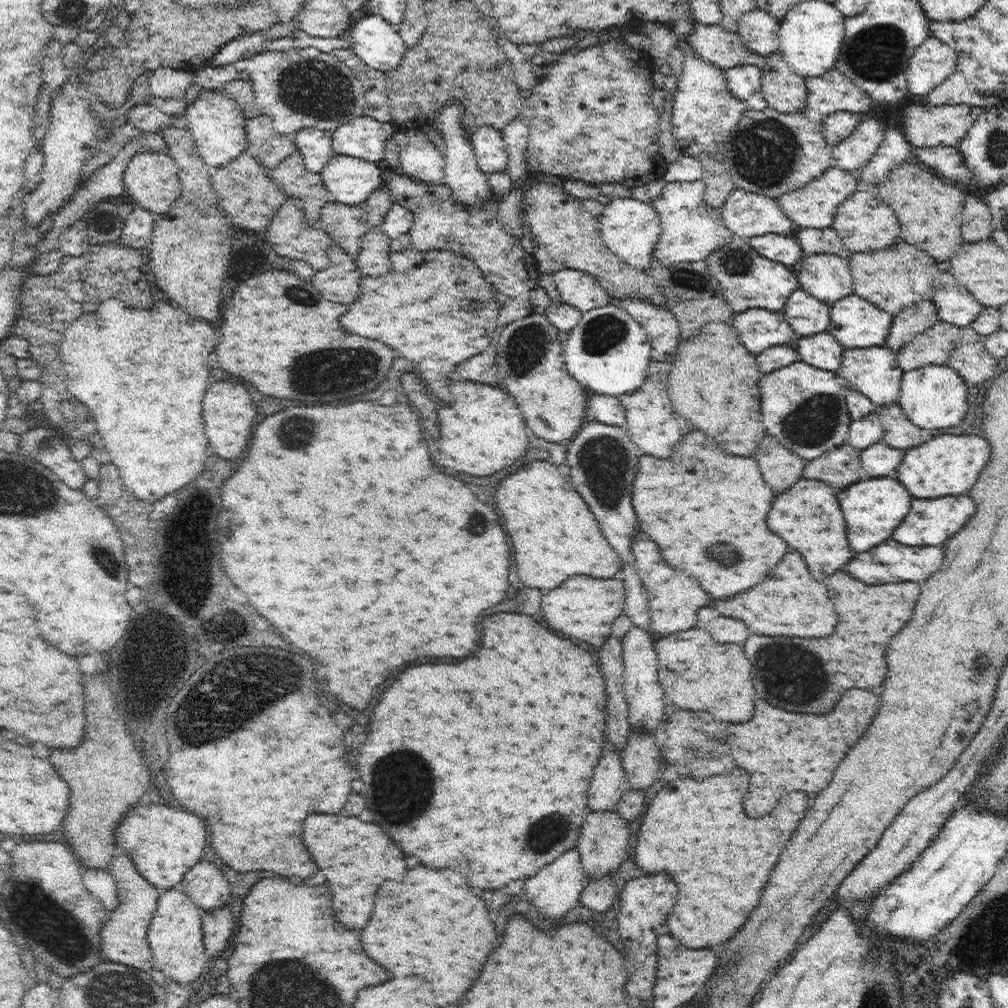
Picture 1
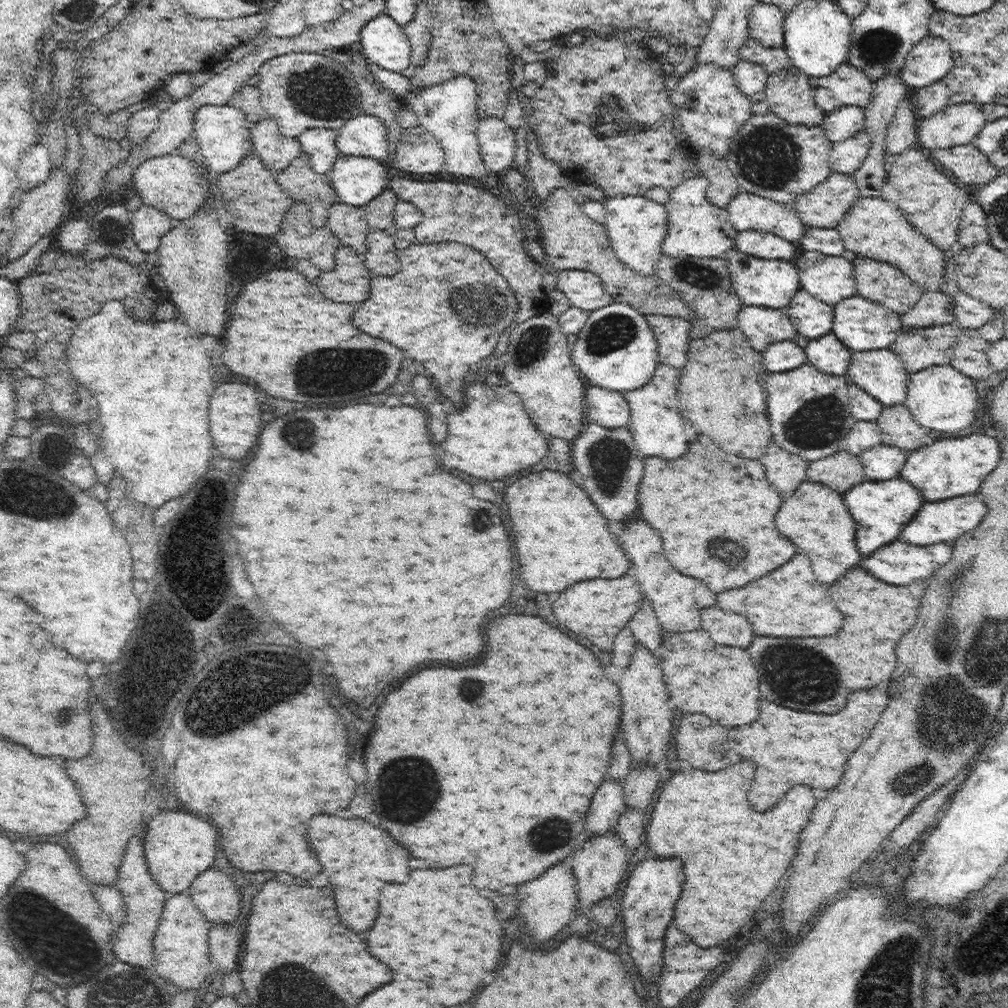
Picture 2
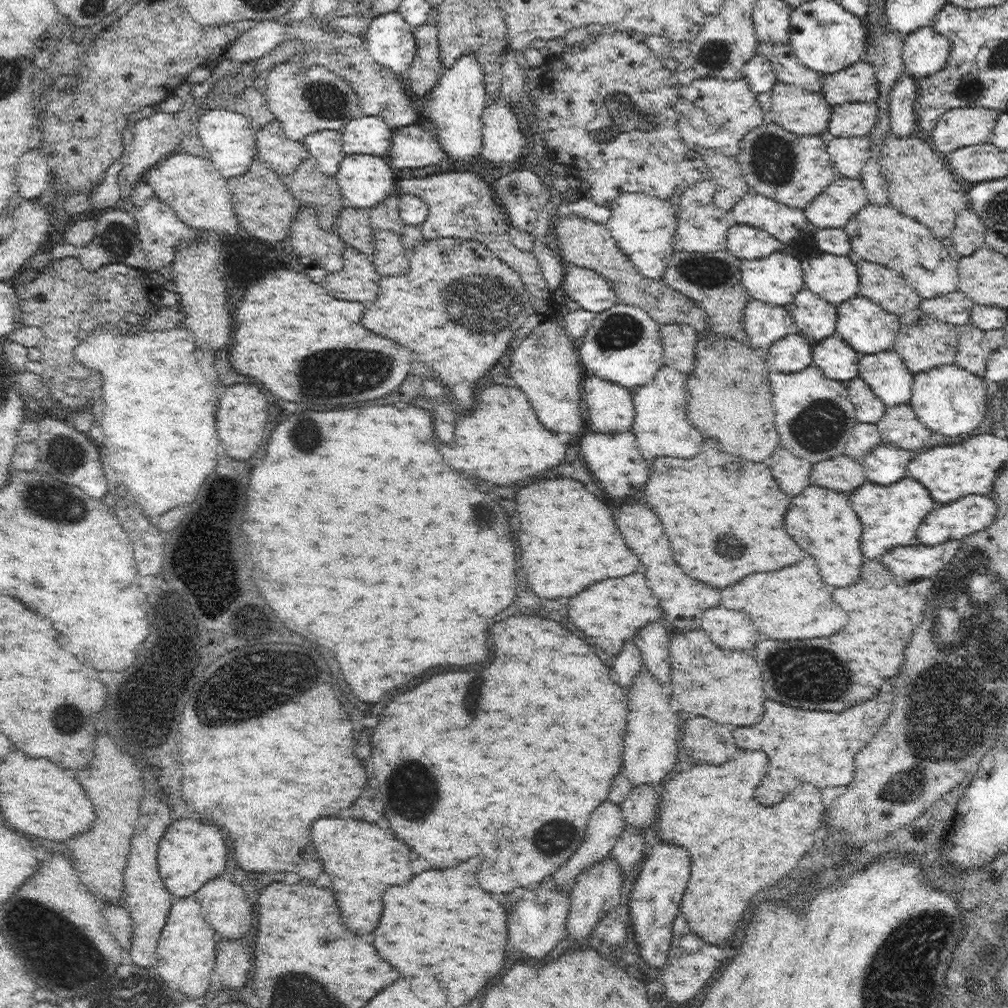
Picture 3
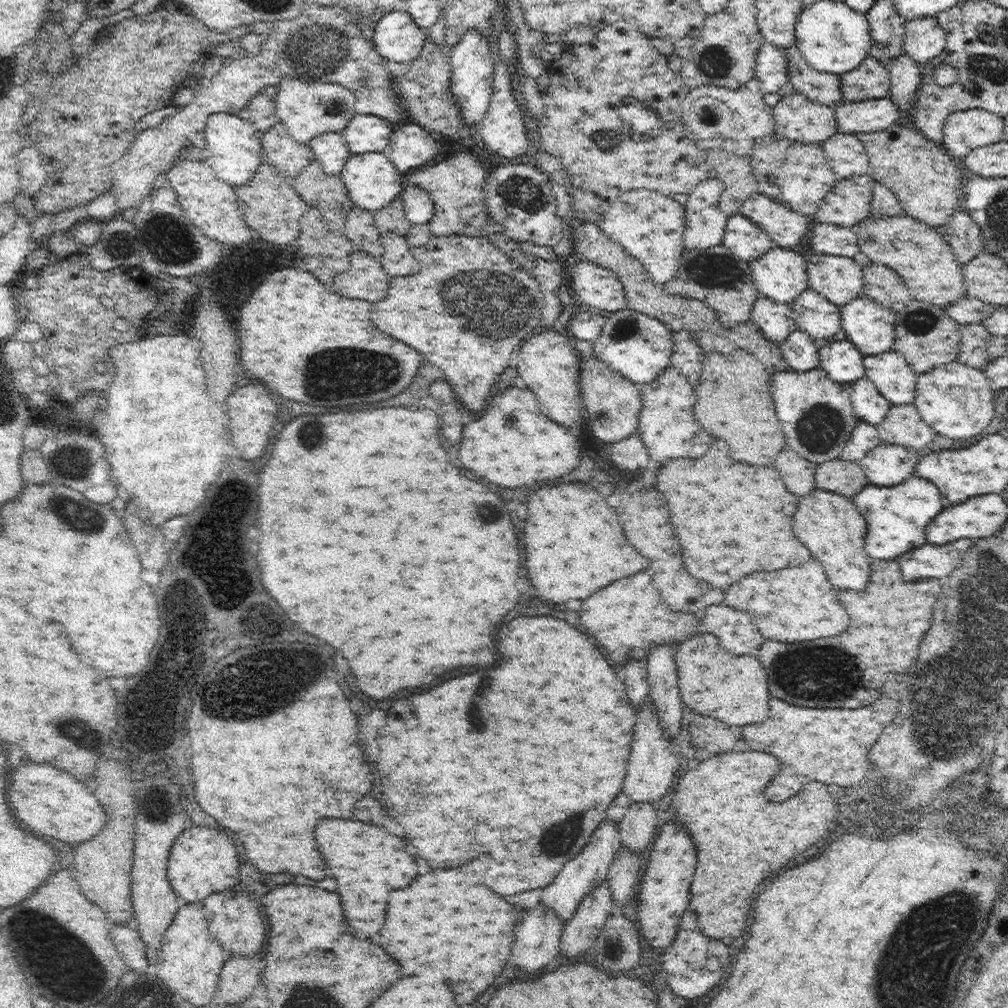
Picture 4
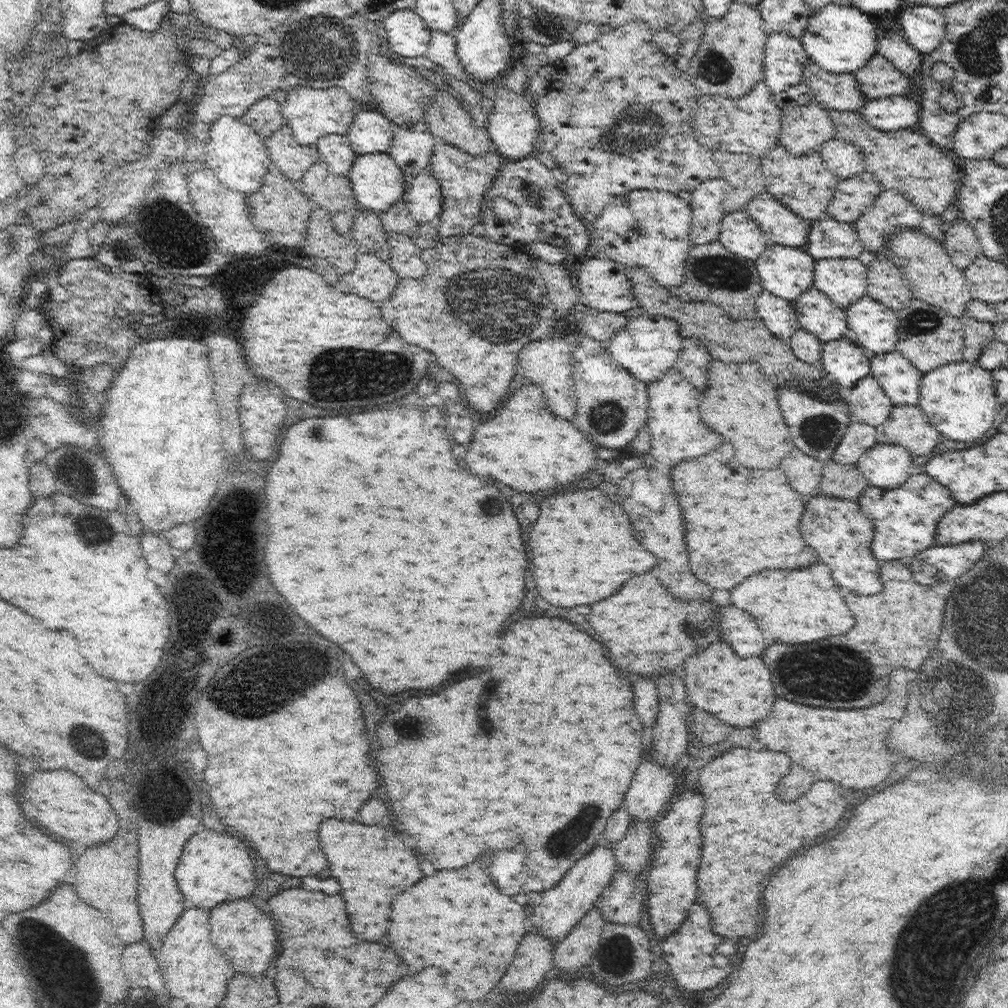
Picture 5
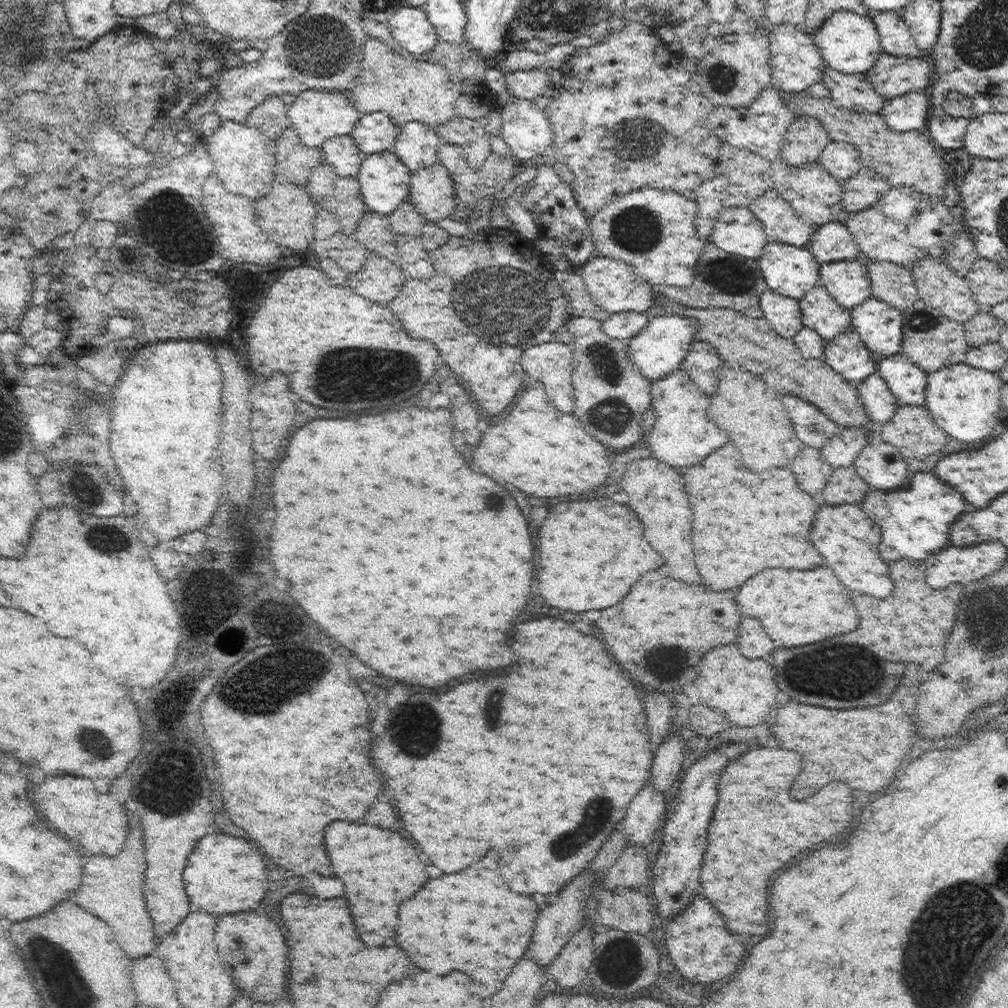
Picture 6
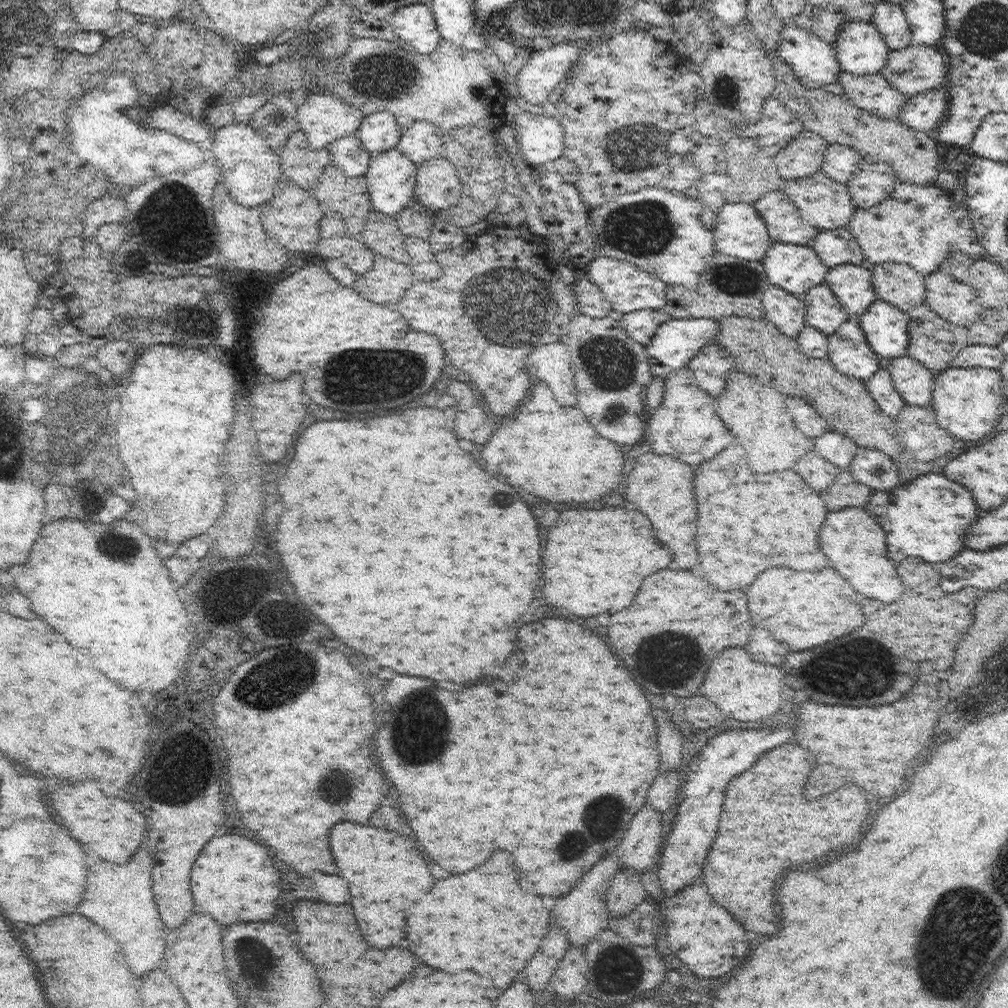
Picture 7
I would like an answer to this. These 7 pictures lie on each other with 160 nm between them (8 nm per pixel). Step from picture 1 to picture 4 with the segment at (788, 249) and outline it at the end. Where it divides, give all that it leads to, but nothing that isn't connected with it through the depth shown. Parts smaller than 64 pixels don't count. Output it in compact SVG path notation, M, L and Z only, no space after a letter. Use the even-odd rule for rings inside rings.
M740 212L727 220L722 244L748 262L760 258L776 246L766 231Z

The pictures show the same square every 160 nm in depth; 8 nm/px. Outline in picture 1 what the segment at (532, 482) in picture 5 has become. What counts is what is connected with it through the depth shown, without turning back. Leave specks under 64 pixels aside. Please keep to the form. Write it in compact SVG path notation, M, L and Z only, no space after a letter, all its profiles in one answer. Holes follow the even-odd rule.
M476 381L450 382L448 386L456 398L450 408L442 408L438 464L444 468L458 468L458 472L468 472L474 476L490 476L526 456L530 446L526 424L516 402L506 390Z

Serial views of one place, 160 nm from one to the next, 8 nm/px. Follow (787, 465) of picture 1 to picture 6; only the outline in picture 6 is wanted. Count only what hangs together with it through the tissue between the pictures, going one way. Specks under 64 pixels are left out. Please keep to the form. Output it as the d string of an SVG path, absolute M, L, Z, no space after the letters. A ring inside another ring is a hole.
M802 448L792 462L794 478L798 486L808 494L822 492L832 470L832 466L824 460L818 448Z

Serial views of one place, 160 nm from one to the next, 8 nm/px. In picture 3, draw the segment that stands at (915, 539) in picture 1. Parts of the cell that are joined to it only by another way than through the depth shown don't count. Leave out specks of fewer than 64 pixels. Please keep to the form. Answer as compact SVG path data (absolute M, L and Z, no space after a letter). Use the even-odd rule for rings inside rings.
M966 496L962 500L954 500L950 504L934 508L934 512L930 512L930 516L926 516L924 524L920 524L918 540L926 546L934 546L934 544L946 542L950 538L960 540L968 534L974 534L978 530L988 528L994 522L994 518L996 518L996 504L992 498L988 498L988 496Z

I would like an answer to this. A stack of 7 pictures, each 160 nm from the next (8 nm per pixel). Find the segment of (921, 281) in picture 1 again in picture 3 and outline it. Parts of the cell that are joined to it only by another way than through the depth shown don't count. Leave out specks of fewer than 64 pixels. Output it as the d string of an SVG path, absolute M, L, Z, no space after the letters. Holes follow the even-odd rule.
M864 259L855 265L859 277L858 295L869 298L898 317L919 307L920 295L908 286L904 275Z

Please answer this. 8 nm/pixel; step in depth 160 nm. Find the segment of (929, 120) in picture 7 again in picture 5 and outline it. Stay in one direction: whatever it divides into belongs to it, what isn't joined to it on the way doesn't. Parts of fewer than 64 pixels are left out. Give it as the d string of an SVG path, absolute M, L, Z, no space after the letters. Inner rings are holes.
M892 95L878 99L868 99L856 112L862 113L864 119L873 127L883 131L894 131L900 128L908 128L910 126L918 126L920 123L919 117L920 105L913 99L906 96Z

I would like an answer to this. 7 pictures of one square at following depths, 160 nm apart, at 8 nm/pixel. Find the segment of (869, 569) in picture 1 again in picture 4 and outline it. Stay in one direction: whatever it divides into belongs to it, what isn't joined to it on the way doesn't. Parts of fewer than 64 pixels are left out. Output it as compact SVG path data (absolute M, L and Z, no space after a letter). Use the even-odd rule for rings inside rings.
M956 540L944 546L924 544L914 552L906 552L898 558L904 580L916 582L924 578L948 576L954 568L962 564L962 556L972 546L972 540Z

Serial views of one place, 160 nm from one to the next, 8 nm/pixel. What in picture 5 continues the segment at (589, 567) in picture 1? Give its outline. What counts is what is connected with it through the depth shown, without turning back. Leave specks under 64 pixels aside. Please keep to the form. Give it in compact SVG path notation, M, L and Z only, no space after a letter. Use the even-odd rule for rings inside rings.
M598 488L546 496L540 502L540 516L532 526L530 540L536 588L550 604L562 608L586 606L604 600L618 592L632 576L656 566L656 556L648 552L640 542L636 542L626 510L620 504L610 502Z

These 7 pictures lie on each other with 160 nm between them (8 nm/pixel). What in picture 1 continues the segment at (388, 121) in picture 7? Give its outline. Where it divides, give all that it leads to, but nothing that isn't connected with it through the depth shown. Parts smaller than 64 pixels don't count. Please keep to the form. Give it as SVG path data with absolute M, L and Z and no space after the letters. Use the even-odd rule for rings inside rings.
M362 115L335 128L331 134L335 155L348 155L383 165L386 142L395 132L392 122L379 122Z

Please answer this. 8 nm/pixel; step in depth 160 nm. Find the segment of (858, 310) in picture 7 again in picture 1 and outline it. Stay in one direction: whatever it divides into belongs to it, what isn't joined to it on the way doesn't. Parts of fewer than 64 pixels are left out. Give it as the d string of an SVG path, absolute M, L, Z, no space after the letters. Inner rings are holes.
M822 253L804 256L801 261L800 266L798 261L794 266L798 289L810 293L829 306L853 293L848 258Z

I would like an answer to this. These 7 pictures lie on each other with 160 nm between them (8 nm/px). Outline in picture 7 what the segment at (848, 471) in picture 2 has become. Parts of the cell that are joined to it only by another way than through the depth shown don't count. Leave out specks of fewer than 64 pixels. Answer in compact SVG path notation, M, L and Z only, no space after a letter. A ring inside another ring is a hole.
M840 472L836 475L834 486L826 492L826 506L834 506L834 510L846 508L846 506L864 506L873 495L872 490L866 484L858 484L850 472Z

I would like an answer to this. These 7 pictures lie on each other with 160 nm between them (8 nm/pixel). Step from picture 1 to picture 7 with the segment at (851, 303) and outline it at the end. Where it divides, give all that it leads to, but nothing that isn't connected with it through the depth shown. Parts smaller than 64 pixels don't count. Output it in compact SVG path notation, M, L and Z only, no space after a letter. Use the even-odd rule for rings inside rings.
M878 298L874 301L868 311L860 314L859 321L868 345L879 358L906 356L909 344L907 311Z

